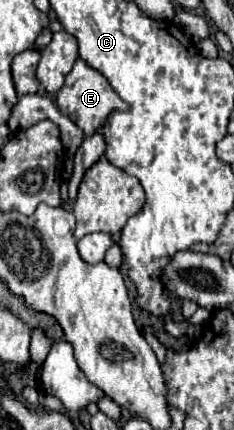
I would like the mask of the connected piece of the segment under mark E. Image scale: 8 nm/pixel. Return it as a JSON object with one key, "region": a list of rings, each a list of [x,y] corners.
{"region":[[[80,58],[76,60],[74,68],[66,76],[64,86],[56,92],[56,104],[64,116],[68,116],[72,122],[76,122],[84,130],[86,136],[94,134],[114,110],[128,110],[126,104],[120,100],[120,96],[112,90],[108,80],[98,70],[92,70],[92,66],[88,66]]]}

